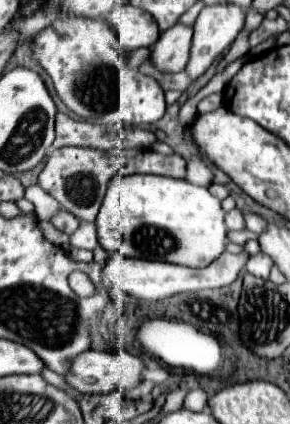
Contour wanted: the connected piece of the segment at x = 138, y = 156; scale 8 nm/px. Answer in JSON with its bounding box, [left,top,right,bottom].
[39,148,187,222]

